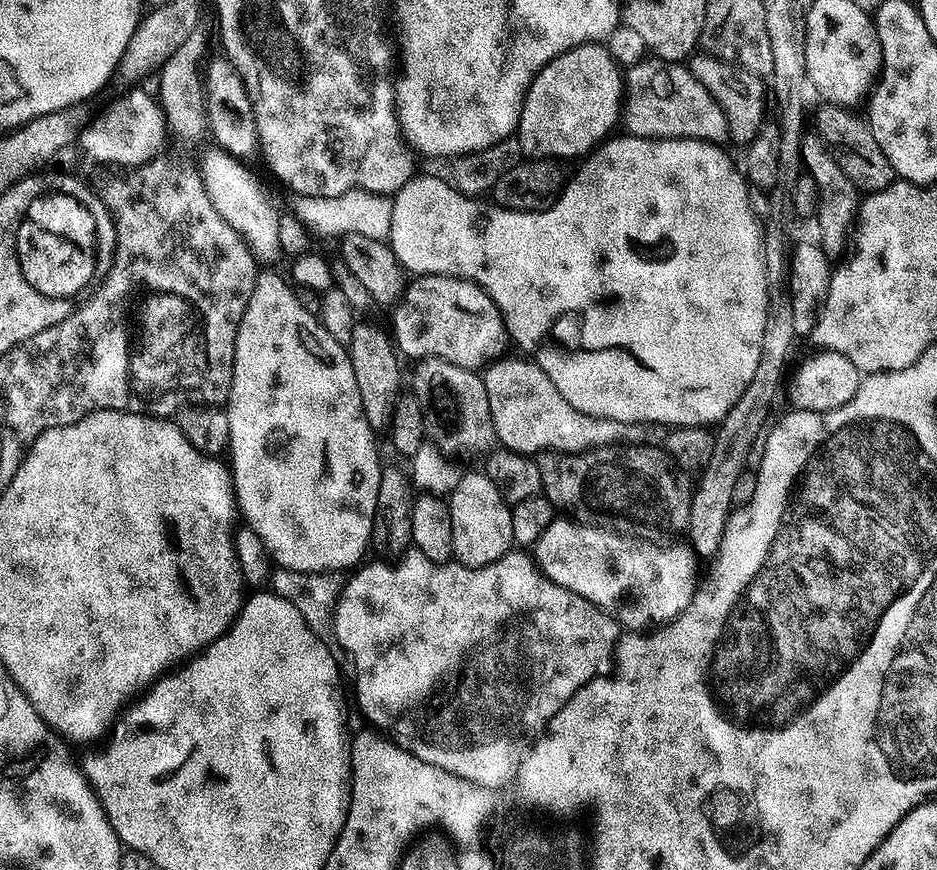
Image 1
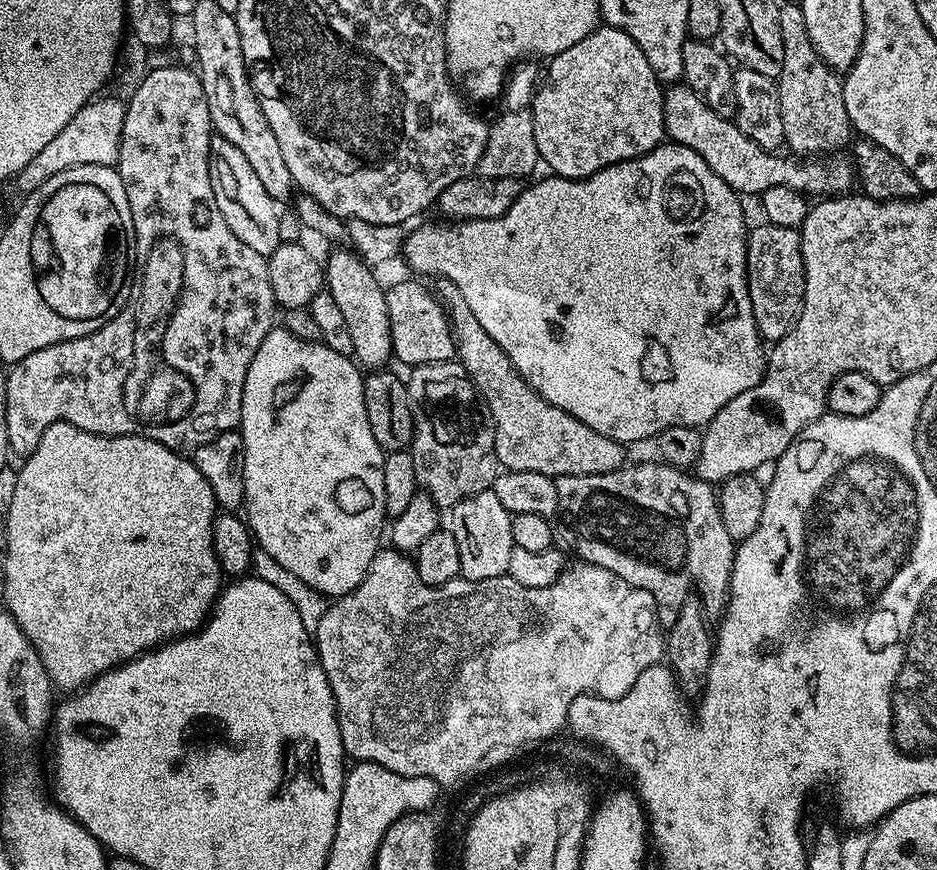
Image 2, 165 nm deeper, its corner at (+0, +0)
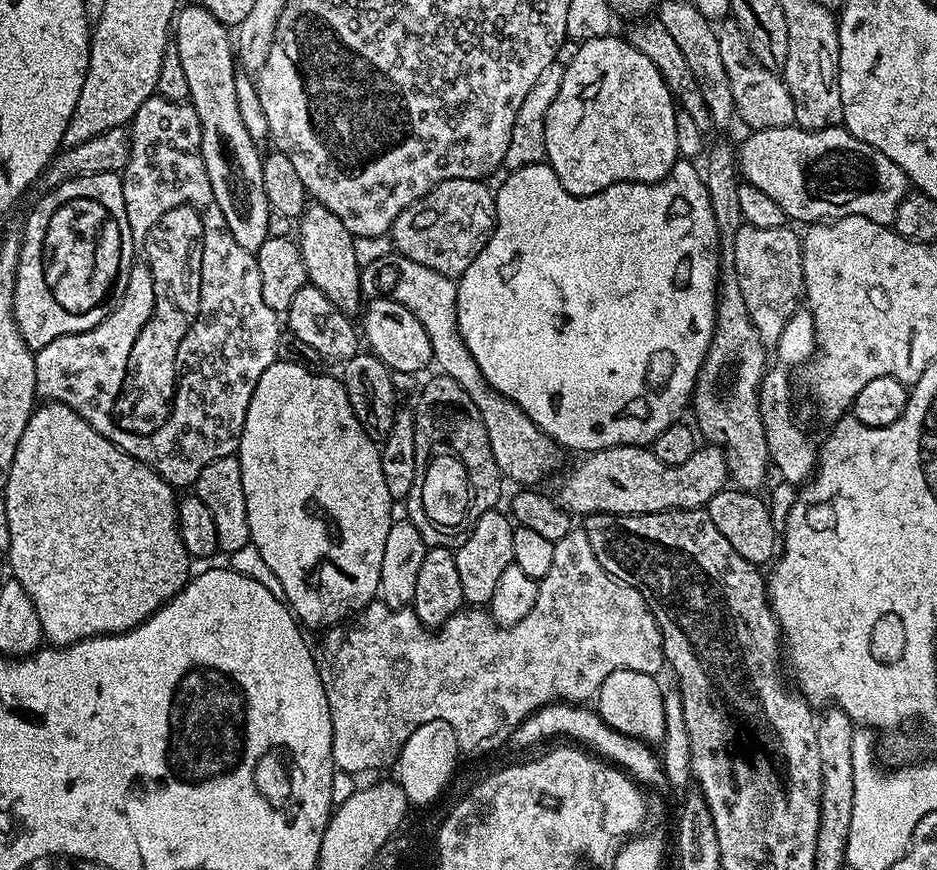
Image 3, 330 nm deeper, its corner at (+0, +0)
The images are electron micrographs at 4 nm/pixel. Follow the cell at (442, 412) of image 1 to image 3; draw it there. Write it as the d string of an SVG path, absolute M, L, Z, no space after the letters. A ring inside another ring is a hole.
M443 374L436 377L420 392L414 407L414 450L416 451L416 473L414 486L406 501L407 519L415 522L418 534L422 534L425 544L429 546L448 546L459 541L472 531L472 524L482 514L493 511L500 500L502 477L498 462L494 462L494 450L490 450L490 438L486 438L486 426L478 406L462 390L454 378ZM420 512L428 520L419 520ZM453 540L453 542L451 541Z

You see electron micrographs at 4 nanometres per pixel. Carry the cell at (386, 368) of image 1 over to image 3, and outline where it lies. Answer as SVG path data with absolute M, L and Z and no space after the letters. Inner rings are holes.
M312 202L305 207L304 215L299 217L300 236L298 243L302 262L306 262L306 274L308 283L314 285L338 310L349 314L356 314L362 308L362 293L360 291L360 274L362 265L358 258L354 258L354 237L346 226L342 226L342 218L326 206ZM361 300L361 304L360 304ZM357 311L357 312L356 312Z

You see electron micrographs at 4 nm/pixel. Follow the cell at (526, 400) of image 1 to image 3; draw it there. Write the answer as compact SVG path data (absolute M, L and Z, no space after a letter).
M393 254L383 256L378 262L363 265L360 274L360 291L365 297L375 298L390 294L397 300L426 330L432 347L432 359L435 367L443 375L454 378L470 394L474 406L482 414L482 422L486 426L486 438L490 438L490 450L494 450L494 462L498 462L498 470L505 481L513 480L516 486L536 486L539 480L547 478L551 472L559 473L559 444L541 430L529 416L512 400L495 390L484 381L484 376L478 370L462 334L458 330L456 317L456 297L458 284L453 277L442 274L438 270L430 270L430 266L422 266L410 258Z

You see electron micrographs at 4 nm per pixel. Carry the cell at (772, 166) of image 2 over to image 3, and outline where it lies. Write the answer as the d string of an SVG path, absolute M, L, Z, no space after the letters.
M793 126L788 128L762 129L749 131L749 136L738 144L739 175L758 190L770 194L778 206L782 206L789 221L801 220L804 226L821 222L841 220L847 216L865 216L879 224L891 225L896 218L898 206L910 191L910 181L886 154L876 152L874 146L854 138L843 126L823 128L809 132L807 128Z

